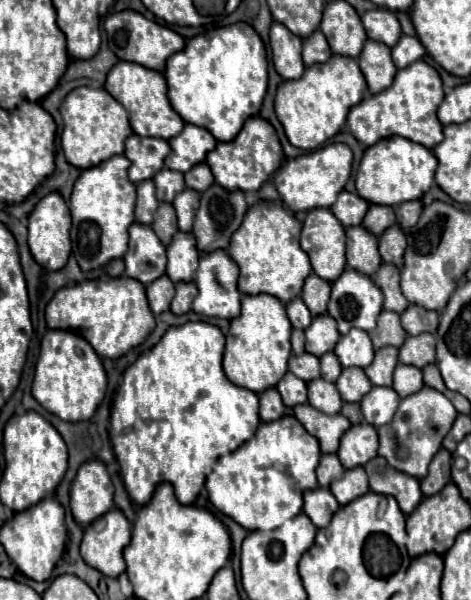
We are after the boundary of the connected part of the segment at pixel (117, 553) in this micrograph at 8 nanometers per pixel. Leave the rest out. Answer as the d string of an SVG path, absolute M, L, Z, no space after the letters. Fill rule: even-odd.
M110 509L108 513L98 517L94 523L90 523L84 529L80 555L84 557L84 561L88 565L92 565L94 569L104 573L106 577L118 577L126 569L126 561L124 561L122 551L130 543L130 533L132 533L132 527L130 527L128 519L124 517L124 513L120 509Z

